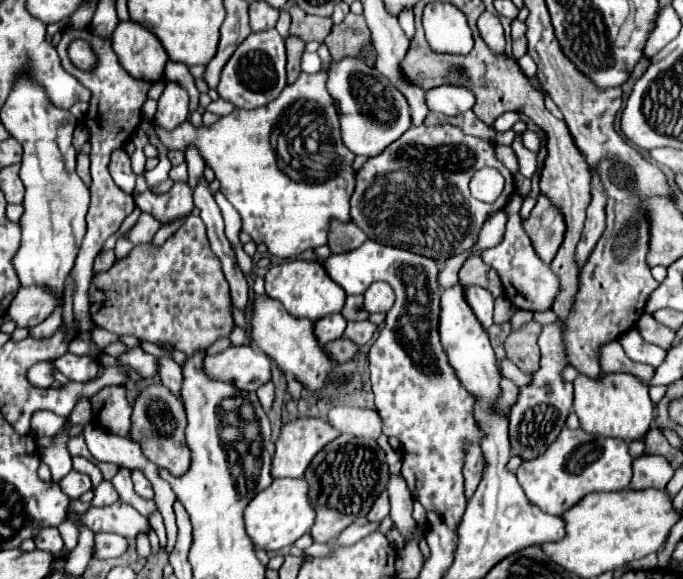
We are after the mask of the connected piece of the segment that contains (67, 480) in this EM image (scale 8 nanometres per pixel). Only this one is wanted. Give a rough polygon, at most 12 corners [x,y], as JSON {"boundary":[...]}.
{"boundary":[[72,469],[60,487],[70,499],[78,499],[92,487],[88,475]]}

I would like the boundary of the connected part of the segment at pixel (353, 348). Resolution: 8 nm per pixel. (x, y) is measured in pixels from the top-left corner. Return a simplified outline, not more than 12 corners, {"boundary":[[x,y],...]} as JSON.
{"boundary":[[340,337],[328,343],[334,359],[350,361],[360,351],[354,341]]}

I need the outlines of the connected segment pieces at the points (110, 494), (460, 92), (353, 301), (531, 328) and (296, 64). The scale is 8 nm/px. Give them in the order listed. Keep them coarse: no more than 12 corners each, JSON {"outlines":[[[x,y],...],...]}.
{"outlines":[[[102,481],[94,489],[94,507],[112,505],[120,499],[112,483]],[[442,85],[426,91],[430,111],[460,115],[474,107],[468,87]],[[348,297],[342,315],[348,321],[368,319],[364,297]],[[536,321],[512,331],[506,357],[524,373],[538,369]],[[296,35],[286,39],[288,83],[300,75],[306,43]]]}

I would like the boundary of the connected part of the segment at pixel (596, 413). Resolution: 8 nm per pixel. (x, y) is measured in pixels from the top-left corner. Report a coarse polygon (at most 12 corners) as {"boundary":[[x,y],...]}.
{"boundary":[[628,373],[574,379],[580,429],[626,443],[654,421],[648,385]]}

